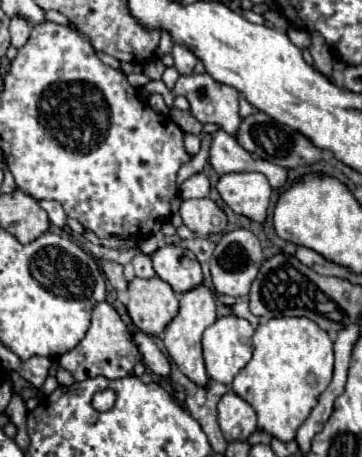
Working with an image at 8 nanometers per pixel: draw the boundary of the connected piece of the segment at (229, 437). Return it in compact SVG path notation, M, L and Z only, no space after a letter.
M226 393L218 403L218 423L226 441L246 441L256 429L256 411L236 393Z

